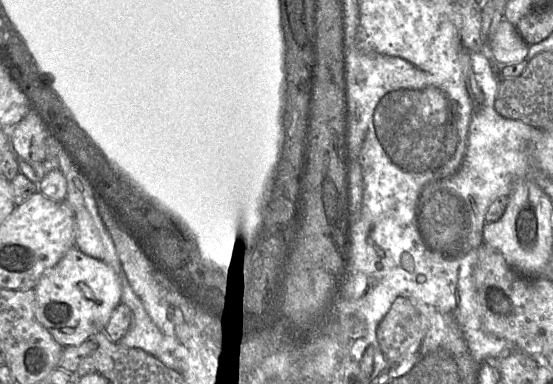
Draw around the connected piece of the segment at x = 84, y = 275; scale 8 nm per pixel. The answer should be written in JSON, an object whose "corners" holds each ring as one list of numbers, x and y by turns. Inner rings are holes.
{"corners":[[75,245,61,260,46,271,35,287,35,316,54,340,61,346,77,346,103,331,114,309,121,302,121,281,119,275,106,263,83,253]]}

